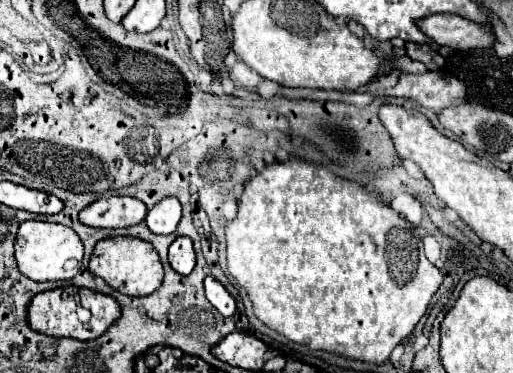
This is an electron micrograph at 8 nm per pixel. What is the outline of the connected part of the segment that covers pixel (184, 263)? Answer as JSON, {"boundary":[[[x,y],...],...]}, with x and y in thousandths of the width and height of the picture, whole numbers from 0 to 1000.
{"boundary":[[[343,638],[335,654],[331,654],[331,681],[327,681],[327,697],[331,697],[331,713],[363,740],[374,729],[374,718],[382,713],[382,681],[378,681],[378,665],[374,665],[374,643],[370,638]]]}

